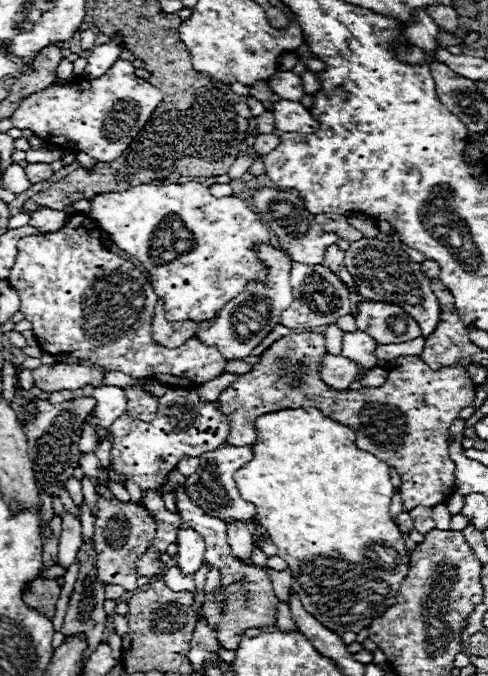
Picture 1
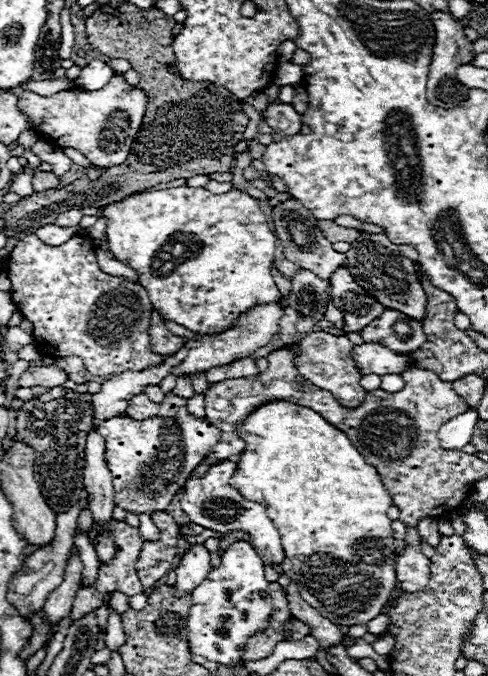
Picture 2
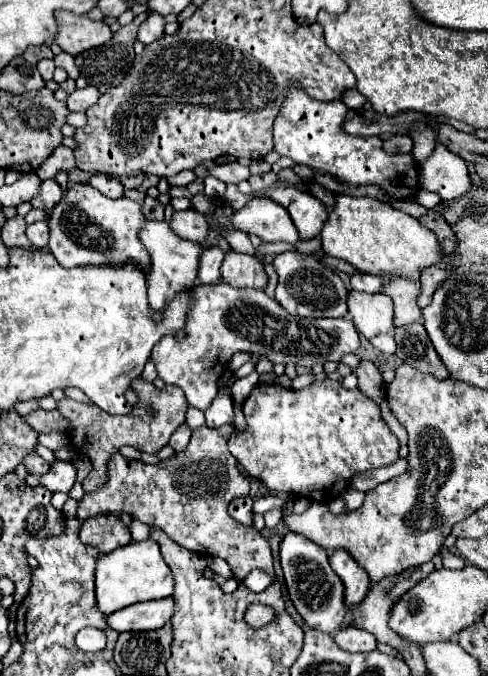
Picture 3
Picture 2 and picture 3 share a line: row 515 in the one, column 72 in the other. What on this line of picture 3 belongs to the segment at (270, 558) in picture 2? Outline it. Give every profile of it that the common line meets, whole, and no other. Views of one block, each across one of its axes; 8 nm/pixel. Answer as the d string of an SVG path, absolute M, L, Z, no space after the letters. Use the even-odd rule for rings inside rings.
M74 184L48 216L48 250L64 268L88 264L120 264L132 258L138 260L144 270L148 270L148 252L138 240L138 230L144 226L144 222L146 220L138 202L128 198L110 200L88 184Z

